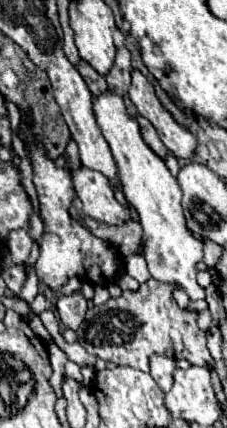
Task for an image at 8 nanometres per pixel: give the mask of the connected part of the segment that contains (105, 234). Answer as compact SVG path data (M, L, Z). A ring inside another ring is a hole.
M74 198L72 206L70 206L70 216L74 220L78 220L90 234L94 234L100 240L108 240L110 244L114 244L122 256L130 256L138 252L138 242L142 238L142 226L134 220L128 220L124 226L106 226L86 214L82 214L80 210L80 200Z

